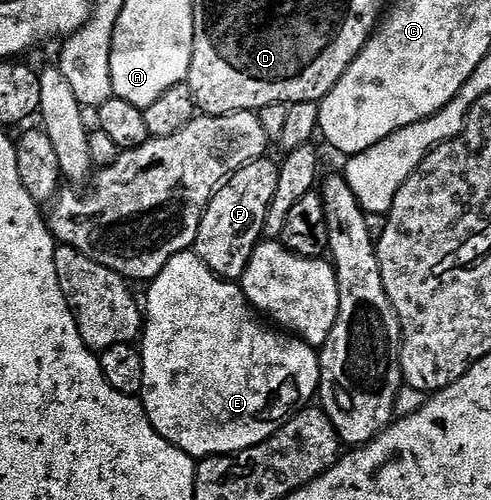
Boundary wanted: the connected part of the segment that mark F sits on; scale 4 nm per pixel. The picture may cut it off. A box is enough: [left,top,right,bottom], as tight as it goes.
[192,157,279,281]

